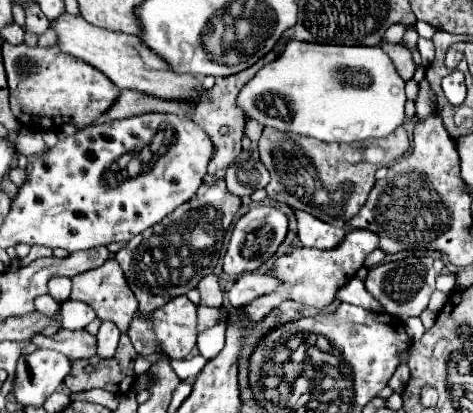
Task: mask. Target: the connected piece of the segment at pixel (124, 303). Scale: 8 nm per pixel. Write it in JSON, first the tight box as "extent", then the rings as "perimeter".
{"extent":[70,259,138,334],"perimeter":[[[108,259],[102,267],[90,269],[88,273],[80,273],[72,281],[74,281],[72,283],[74,287],[72,287],[70,299],[78,299],[78,301],[92,305],[92,309],[96,311],[100,321],[112,321],[122,333],[126,334],[128,325],[132,321],[132,313],[138,311],[138,301],[136,301],[134,293],[130,291],[128,283],[124,281],[124,273],[122,273],[120,265],[116,265],[116,259]]]}

